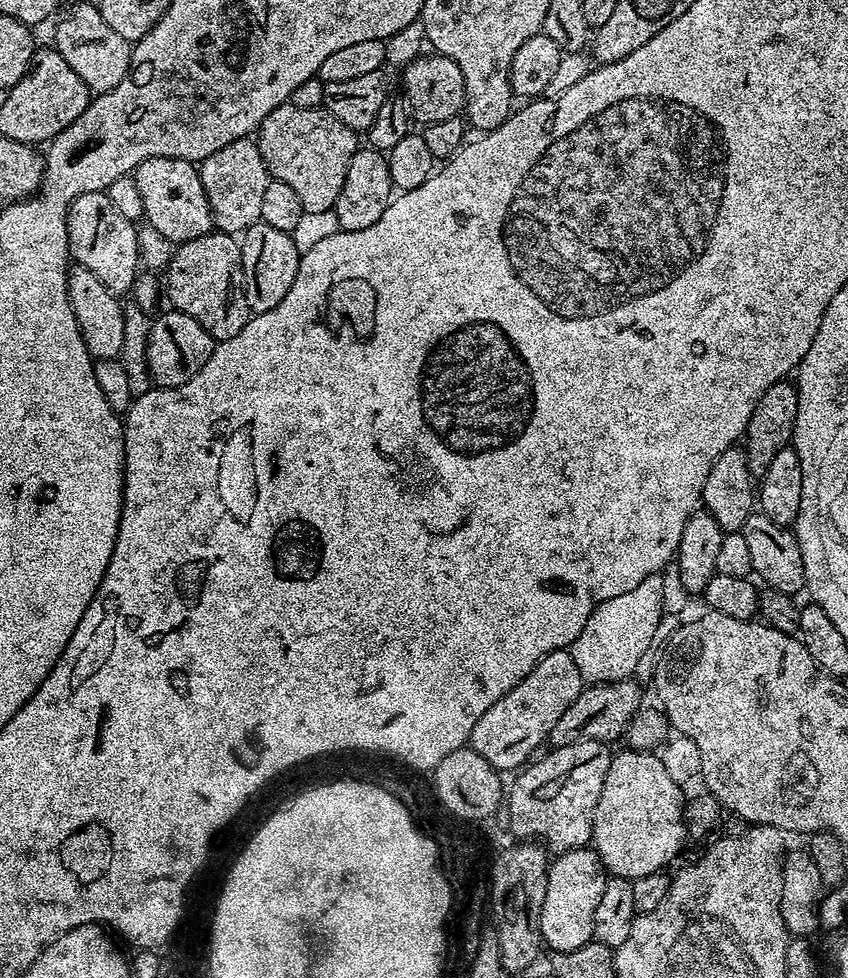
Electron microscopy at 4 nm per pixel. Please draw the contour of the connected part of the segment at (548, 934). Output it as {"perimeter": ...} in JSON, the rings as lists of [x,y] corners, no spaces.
{"perimeter":[[[592,846],[559,853],[549,863],[546,898],[542,902],[540,915],[540,933],[544,944],[550,946],[552,952],[569,952],[593,943],[594,910],[598,910],[598,901],[609,879],[600,855]]]}

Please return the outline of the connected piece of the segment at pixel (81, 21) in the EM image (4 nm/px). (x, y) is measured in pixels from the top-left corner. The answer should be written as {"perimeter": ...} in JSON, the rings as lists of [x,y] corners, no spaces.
{"perimeter":[[[91,2],[80,4],[65,20],[57,19],[56,41],[54,47],[62,58],[74,69],[74,74],[82,78],[89,93],[99,94],[109,92],[126,78],[128,68],[132,65],[132,44],[122,34],[110,30],[106,26],[106,18],[92,5]]]}

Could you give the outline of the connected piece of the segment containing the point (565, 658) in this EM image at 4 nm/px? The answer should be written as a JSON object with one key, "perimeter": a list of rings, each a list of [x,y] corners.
{"perimeter":[[[571,651],[546,654],[538,666],[534,666],[534,670],[530,670],[530,674],[518,682],[518,686],[498,698],[498,702],[494,702],[494,706],[490,706],[490,710],[478,718],[470,746],[497,770],[519,769],[527,765],[533,759],[532,751],[547,741],[550,730],[554,730],[554,722],[566,714],[570,702],[574,702],[585,687],[584,679],[578,674],[578,666],[574,666]]]}

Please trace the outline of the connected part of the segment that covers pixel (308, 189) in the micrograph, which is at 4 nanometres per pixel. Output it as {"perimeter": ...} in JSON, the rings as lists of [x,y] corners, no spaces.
{"perimeter":[[[289,102],[279,104],[266,114],[254,139],[269,177],[291,186],[304,203],[305,212],[314,214],[317,210],[335,209],[346,170],[350,170],[350,158],[354,158],[358,147],[357,133],[350,126],[338,122],[338,118],[323,106],[302,110]]]}

